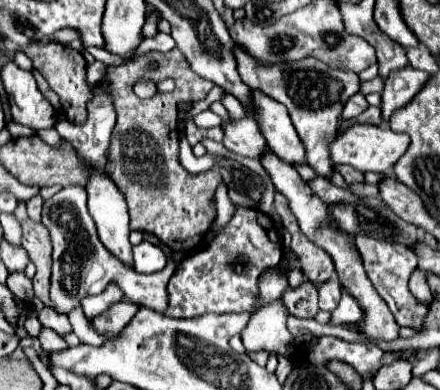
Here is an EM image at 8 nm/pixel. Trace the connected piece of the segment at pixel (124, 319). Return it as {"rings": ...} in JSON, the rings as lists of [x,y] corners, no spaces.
{"rings":[[[116,302],[106,312],[92,318],[90,322],[98,334],[104,334],[104,332],[116,332],[118,334],[132,320],[134,314],[136,314],[136,304]]]}

